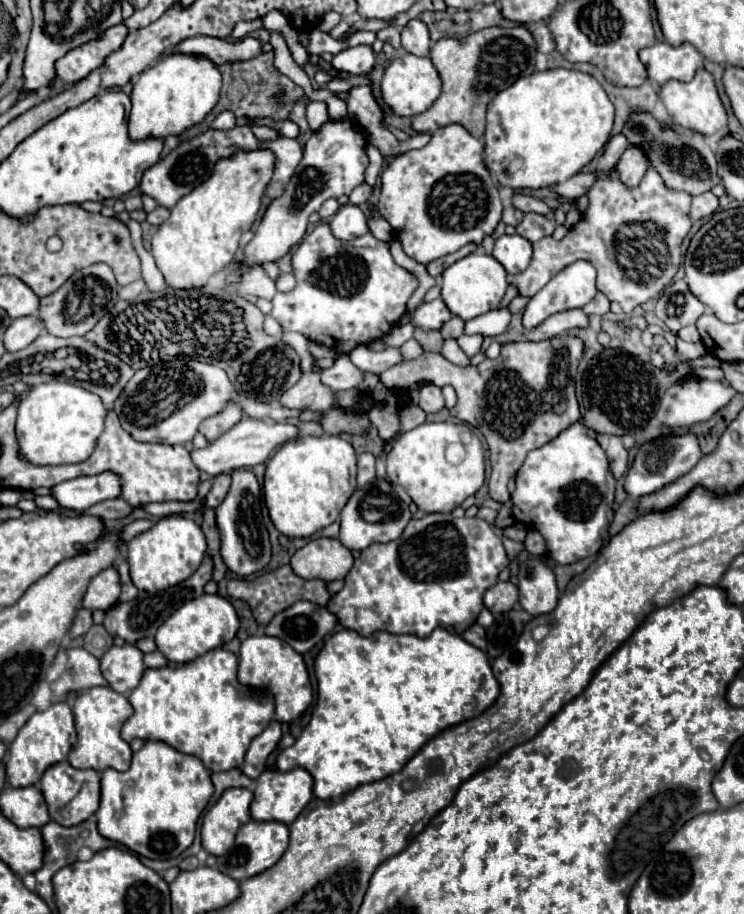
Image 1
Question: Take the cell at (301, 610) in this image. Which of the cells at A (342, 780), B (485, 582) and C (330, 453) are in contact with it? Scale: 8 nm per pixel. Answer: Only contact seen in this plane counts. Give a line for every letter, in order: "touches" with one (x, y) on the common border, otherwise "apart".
A: touches (330, 633)
B: touches (333, 614)
C: apart

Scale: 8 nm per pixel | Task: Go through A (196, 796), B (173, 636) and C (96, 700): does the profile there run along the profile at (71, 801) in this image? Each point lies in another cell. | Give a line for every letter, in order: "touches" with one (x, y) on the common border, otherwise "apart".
A: touches (99, 795)
B: apart
C: touches (82, 768)

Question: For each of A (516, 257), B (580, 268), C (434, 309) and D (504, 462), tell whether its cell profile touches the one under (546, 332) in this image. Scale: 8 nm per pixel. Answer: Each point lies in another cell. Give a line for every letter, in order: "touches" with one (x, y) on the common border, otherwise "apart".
A: apart
B: touches (552, 315)
C: apart
D: touches (549, 338)

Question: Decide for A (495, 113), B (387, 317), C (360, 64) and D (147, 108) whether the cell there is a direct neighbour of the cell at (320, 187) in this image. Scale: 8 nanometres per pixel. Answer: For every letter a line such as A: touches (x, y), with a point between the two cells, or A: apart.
A: apart
B: touches (300, 241)
C: apart
D: apart

